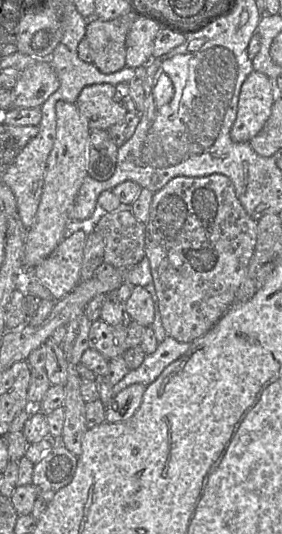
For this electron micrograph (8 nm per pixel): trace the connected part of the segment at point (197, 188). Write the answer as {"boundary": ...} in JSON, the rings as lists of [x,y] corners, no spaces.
{"boundary":[[[215,173],[203,177],[176,176],[153,194],[149,218],[145,223],[145,256],[149,259],[153,284],[158,296],[161,320],[167,336],[179,342],[192,343],[208,332],[222,315],[234,305],[236,293],[243,282],[257,241],[257,220],[248,215],[238,200],[232,181],[225,175]]]}

